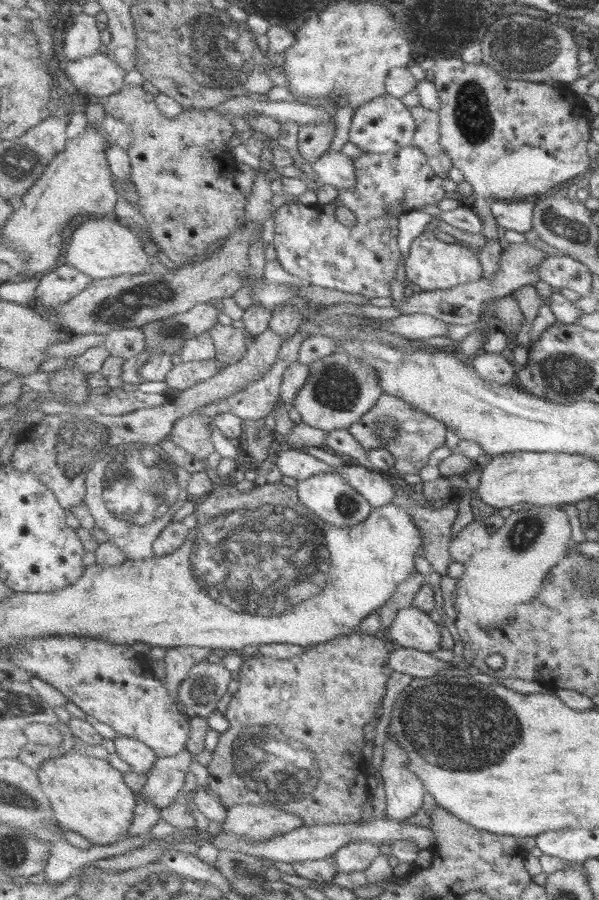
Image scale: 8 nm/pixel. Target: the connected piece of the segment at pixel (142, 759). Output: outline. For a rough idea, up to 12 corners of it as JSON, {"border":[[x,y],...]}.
{"border":[[118,736],[120,758],[144,774],[160,759],[140,740]]}

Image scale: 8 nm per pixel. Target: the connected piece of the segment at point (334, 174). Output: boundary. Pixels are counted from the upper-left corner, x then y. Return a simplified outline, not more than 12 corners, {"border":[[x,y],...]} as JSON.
{"border":[[330,150],[313,165],[322,182],[354,190],[355,161]]}

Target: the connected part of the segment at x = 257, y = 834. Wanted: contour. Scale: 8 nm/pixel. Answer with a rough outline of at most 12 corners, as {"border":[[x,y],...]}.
{"border":[[233,806],[224,831],[253,843],[304,825],[298,813]]}

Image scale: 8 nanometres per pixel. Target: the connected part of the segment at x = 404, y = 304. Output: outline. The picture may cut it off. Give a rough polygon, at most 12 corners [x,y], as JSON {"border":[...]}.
{"border":[[505,243],[495,278],[421,291],[403,314],[478,322],[486,302],[540,282],[538,243]]}

